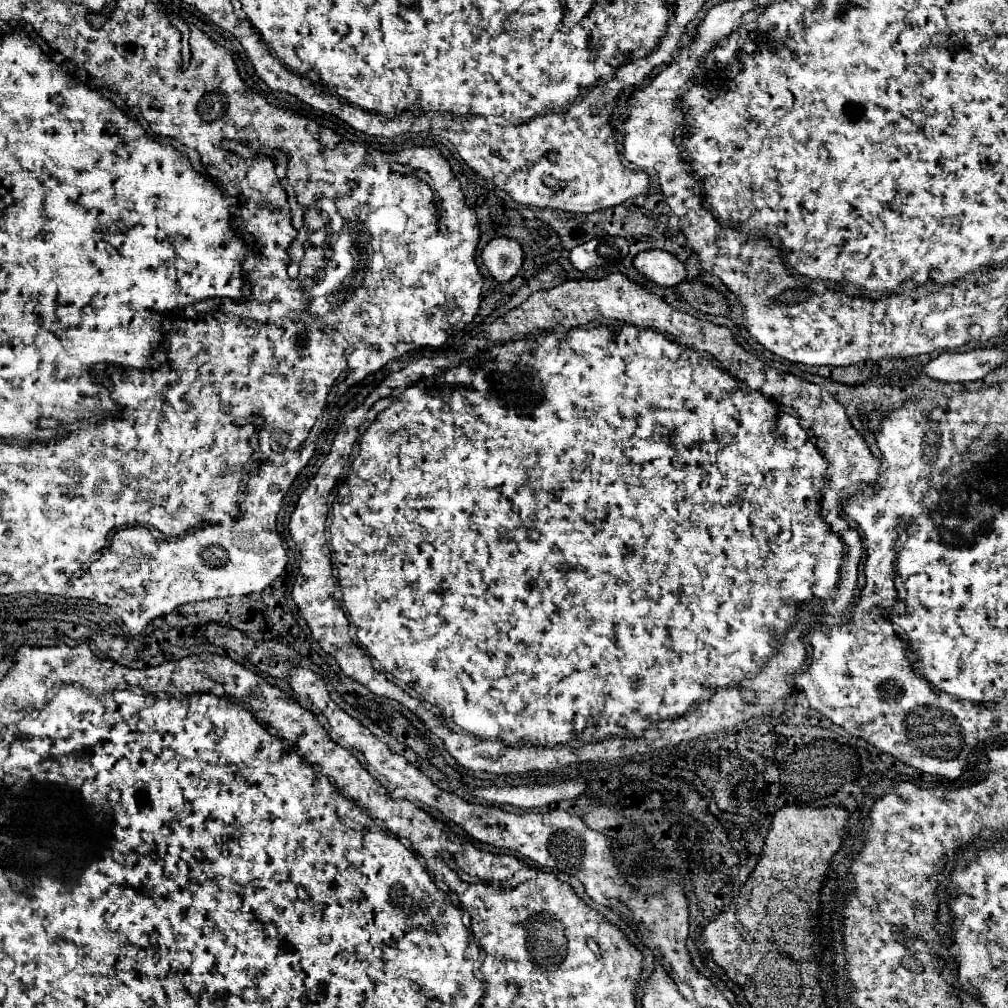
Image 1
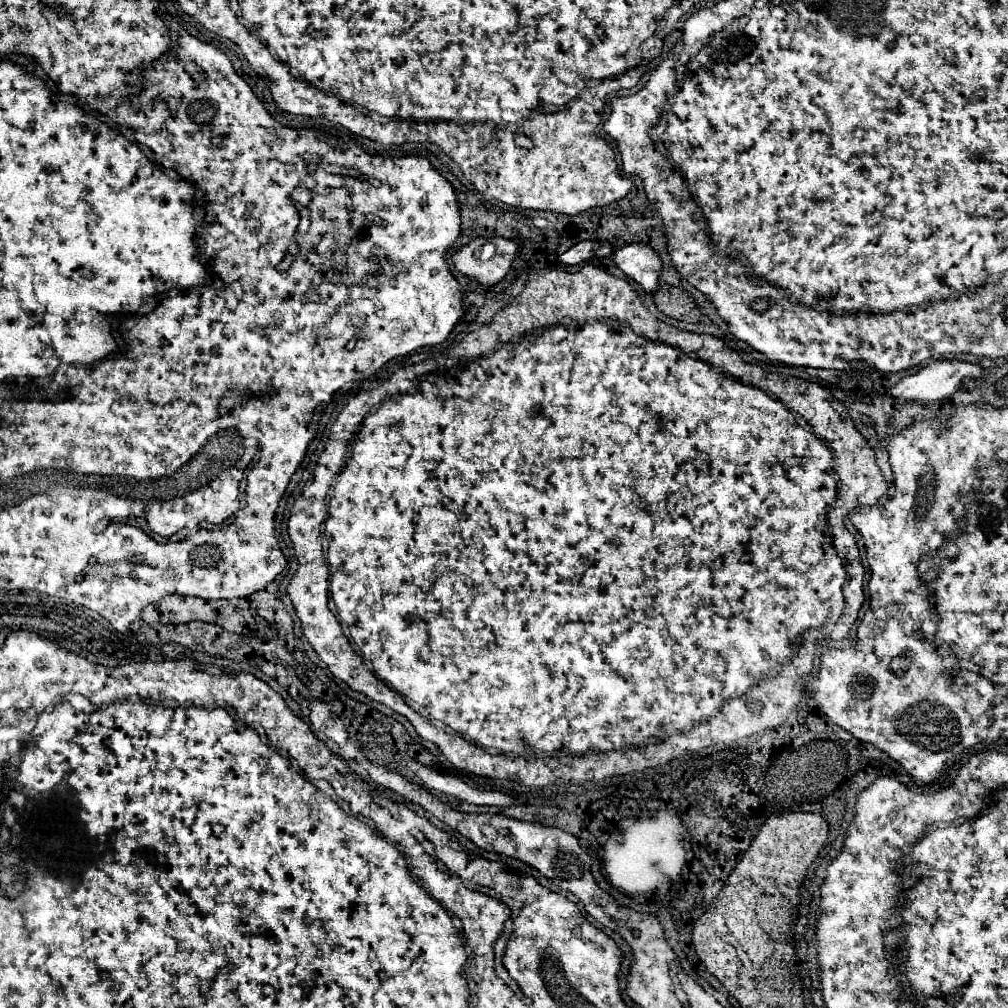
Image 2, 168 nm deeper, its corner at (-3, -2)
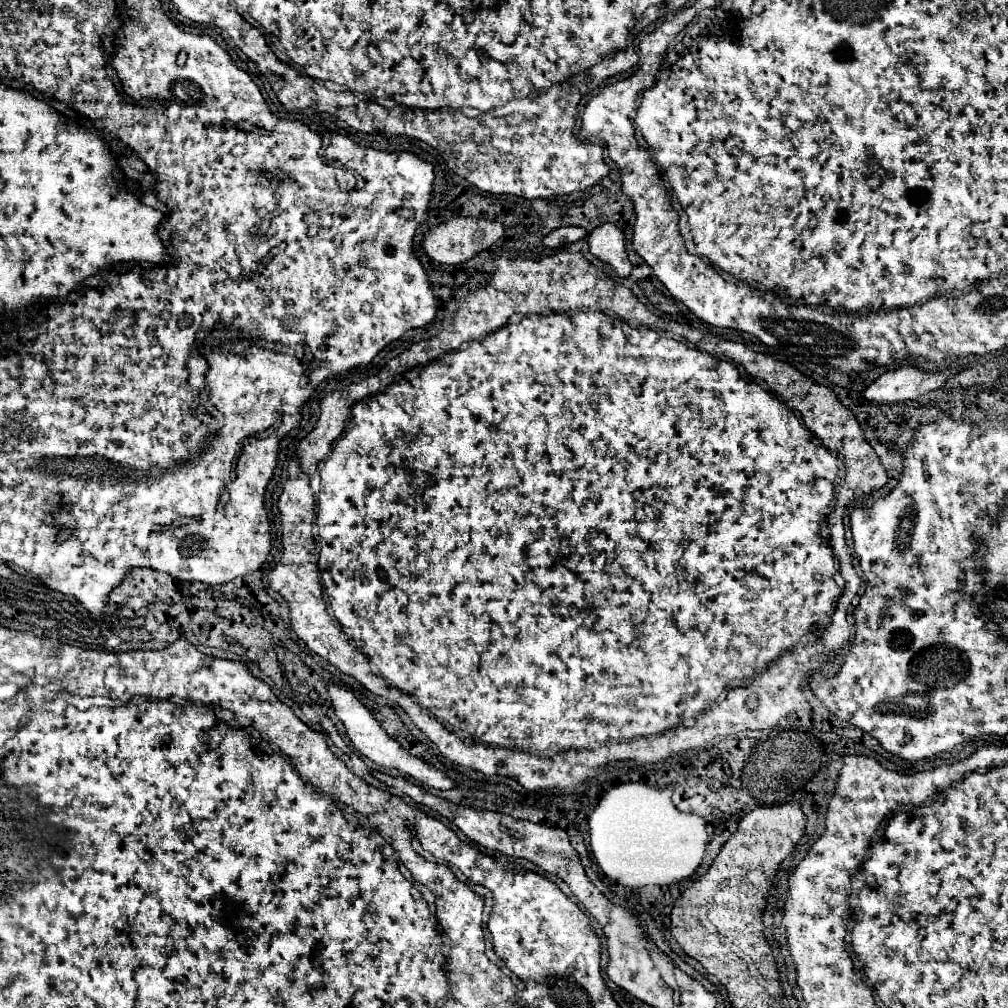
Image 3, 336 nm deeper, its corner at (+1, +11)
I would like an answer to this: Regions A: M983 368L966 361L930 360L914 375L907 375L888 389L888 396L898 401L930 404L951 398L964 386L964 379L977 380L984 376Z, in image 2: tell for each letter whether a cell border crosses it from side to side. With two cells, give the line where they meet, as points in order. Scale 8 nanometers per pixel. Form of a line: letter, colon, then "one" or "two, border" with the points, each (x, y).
A: one

